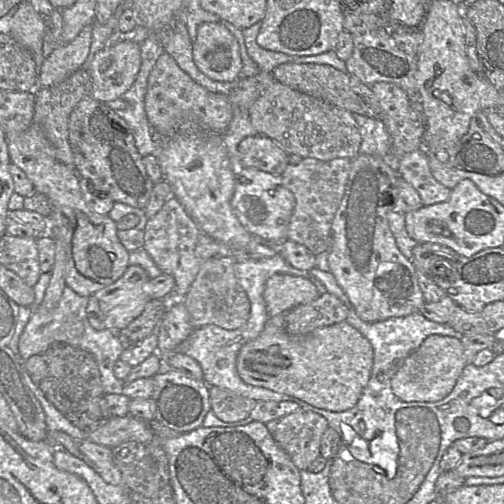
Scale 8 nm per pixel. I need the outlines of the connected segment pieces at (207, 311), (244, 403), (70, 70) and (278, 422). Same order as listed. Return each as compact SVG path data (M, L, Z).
M220 255L204 260L189 291L183 298L194 329L216 325L225 330L236 330L246 323L250 313L249 299L235 274L236 258Z
M209 386L211 411L224 422L244 420L249 417L257 401L230 390Z
M88 24L71 42L55 47L39 69L38 87L59 84L81 69L90 53L92 34L93 24Z
M301 408L289 415L274 419L265 425L274 440L289 455L299 470L306 470L320 456L321 439L329 427L327 420L323 416Z

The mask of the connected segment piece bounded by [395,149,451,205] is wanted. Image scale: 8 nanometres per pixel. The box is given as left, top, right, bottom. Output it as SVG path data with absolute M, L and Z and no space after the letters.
M424 149L407 153L395 162L395 170L418 192L423 205L432 205L448 199L451 189L439 183L432 175L429 158Z

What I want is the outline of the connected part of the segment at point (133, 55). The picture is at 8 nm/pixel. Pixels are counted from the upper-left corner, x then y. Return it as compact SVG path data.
M137 42L104 47L90 65L91 95L102 103L122 98L134 83L141 63L141 45Z

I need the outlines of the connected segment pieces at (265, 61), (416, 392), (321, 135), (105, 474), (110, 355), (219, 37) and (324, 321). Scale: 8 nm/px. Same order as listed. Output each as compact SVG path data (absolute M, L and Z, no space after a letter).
M258 22L246 29L242 29L248 55L258 65L260 71L271 72L275 67L283 63L293 62L294 56L270 51L259 46L257 36L260 28L261 22Z
M431 335L404 360L395 373L391 380L392 392L403 402L437 402L450 394L466 365L459 338Z
M277 81L249 107L248 114L259 135L271 138L289 155L328 161L335 158L353 159L359 154L362 136L350 111Z
M84 439L79 447L82 461L96 471L102 479L112 485L124 485L124 480L112 459L112 448Z
M65 285L62 296L52 309L34 309L29 322L18 342L20 358L25 361L33 355L45 353L52 345L66 343L90 352L98 364L105 394L122 394L123 380L114 376L113 367L125 350L118 332L115 330L96 330L87 319L89 297L80 296Z
M205 22L199 25L192 55L196 66L212 80L232 82L240 78L239 43L221 24Z
M325 292L307 304L286 313L286 331L291 335L307 335L314 330L346 321L347 307L334 295Z

